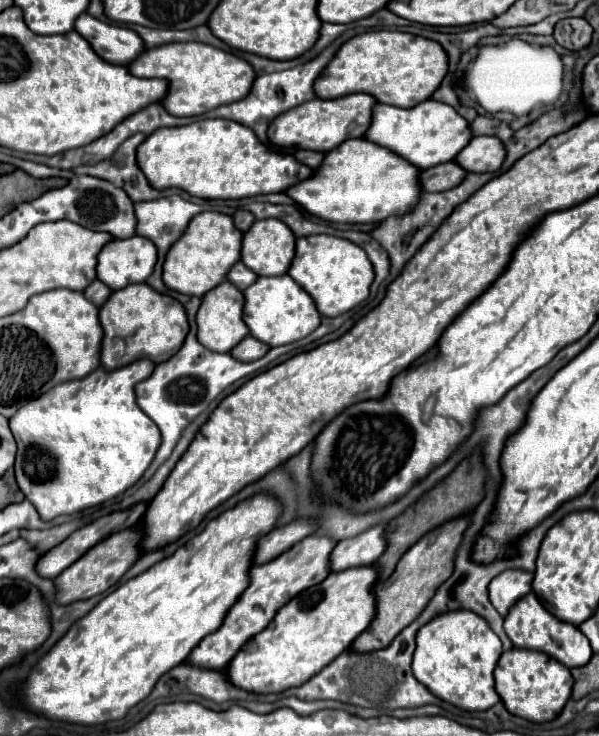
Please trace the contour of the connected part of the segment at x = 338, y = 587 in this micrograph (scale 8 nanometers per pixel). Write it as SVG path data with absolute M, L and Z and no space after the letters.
M370 564L334 572L324 582L300 592L284 608L280 608L274 620L236 654L228 666L230 682L248 692L268 694L284 692L310 680L336 656L348 650L374 620L376 598L372 590L376 580L378 570L374 570L374 564Z

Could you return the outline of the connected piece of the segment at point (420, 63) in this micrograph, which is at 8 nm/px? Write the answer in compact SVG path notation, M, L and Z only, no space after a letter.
M390 30L364 32L350 38L338 48L326 70L322 70L322 76L314 80L314 92L324 100L364 92L374 96L382 104L412 108L432 96L432 92L446 76L446 70L446 52L434 40Z

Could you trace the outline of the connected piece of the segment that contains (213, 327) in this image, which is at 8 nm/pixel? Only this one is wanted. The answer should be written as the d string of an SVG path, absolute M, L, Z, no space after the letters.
M228 280L218 284L214 290L206 292L202 298L202 304L198 308L198 314L196 314L198 342L202 342L202 346L206 346L208 350L230 352L244 336L248 336L248 328L242 320L242 306L244 306L242 292L234 284L230 284Z

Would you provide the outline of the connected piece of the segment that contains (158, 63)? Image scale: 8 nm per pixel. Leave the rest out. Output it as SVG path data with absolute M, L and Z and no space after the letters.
M172 42L144 50L128 70L138 78L170 80L170 90L162 98L162 106L174 116L200 116L218 106L238 102L250 92L250 84L256 78L246 60L200 42Z

